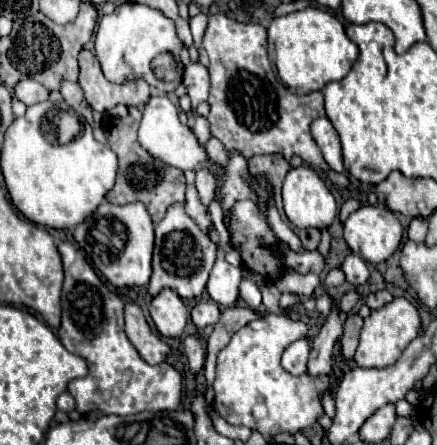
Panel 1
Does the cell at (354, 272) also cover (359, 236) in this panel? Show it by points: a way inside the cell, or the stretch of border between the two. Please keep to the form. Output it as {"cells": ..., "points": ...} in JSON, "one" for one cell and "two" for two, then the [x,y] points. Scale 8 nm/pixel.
{"cells":"two","points":[[350,250],[351,252],[354,252],[355,254],[361,256],[361,258],[363,258],[363,260],[365,260],[365,262],[368,263],[370,266]]}

